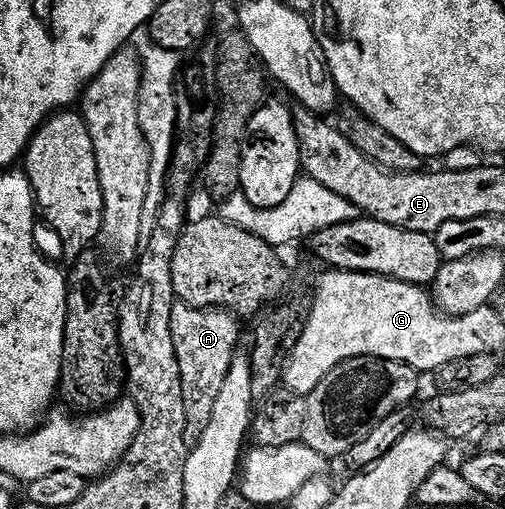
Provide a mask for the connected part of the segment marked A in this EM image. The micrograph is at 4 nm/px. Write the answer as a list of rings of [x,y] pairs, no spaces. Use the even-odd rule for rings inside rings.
[[[176,302],[171,314],[174,351],[181,369],[182,400],[185,406],[185,441],[188,448],[199,444],[208,423],[213,421],[213,405],[225,385],[227,370],[237,354],[239,323],[232,312],[222,309],[200,309]]]

